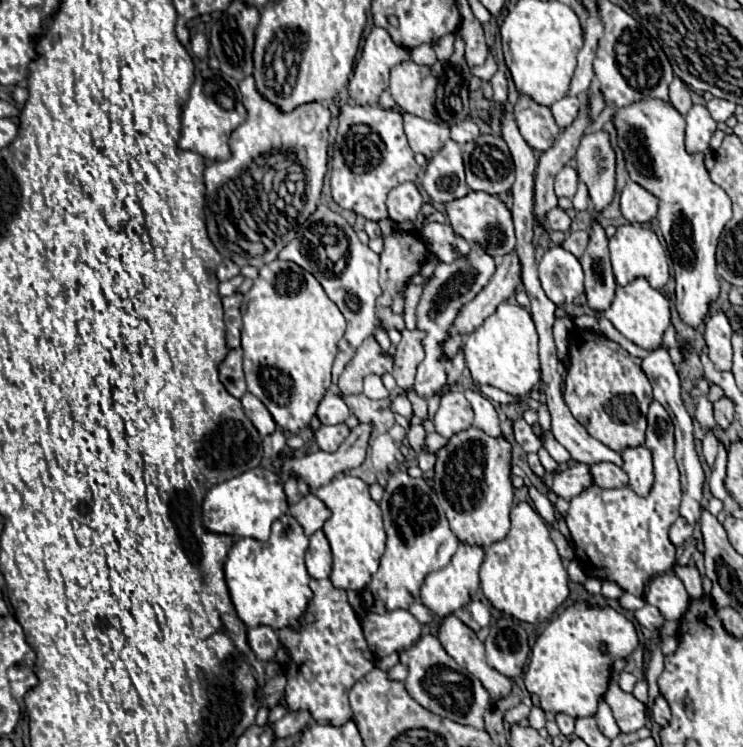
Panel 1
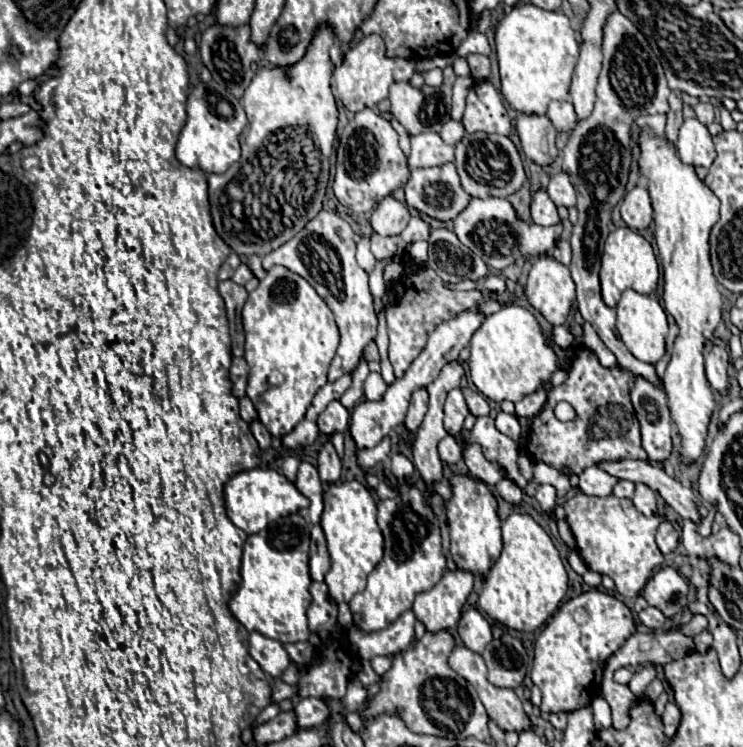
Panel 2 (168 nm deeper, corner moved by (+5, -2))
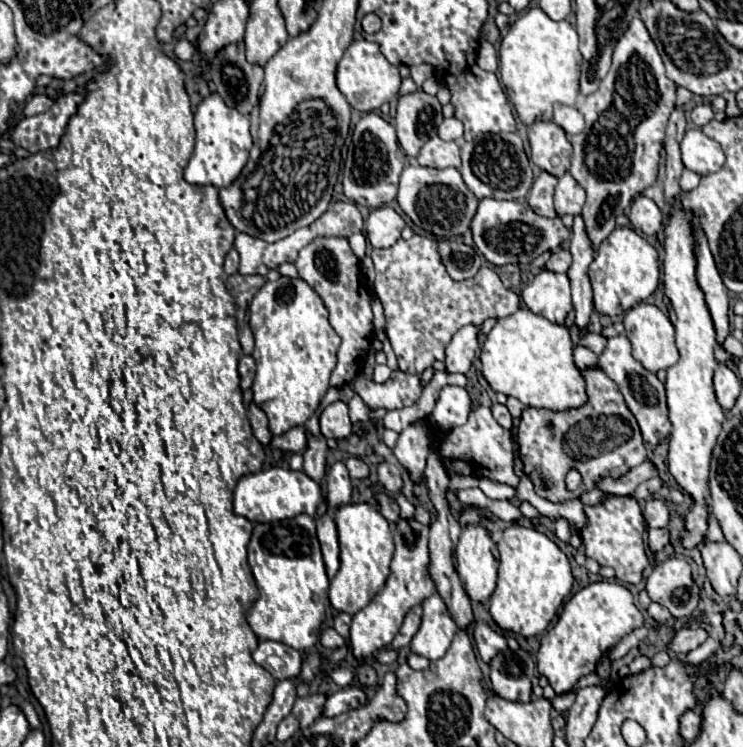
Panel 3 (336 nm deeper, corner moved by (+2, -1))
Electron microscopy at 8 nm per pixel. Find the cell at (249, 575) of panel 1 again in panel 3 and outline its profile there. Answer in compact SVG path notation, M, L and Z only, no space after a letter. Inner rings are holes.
M299 515L299 517L277 521L277 523L257 523L249 541L249 565L259 587L259 599L249 609L247 623L251 625L259 641L279 641L297 651L311 649L319 641L321 625L327 613L323 593L329 589L329 579L327 579L325 563L321 557L321 547L315 535L315 519L309 515Z

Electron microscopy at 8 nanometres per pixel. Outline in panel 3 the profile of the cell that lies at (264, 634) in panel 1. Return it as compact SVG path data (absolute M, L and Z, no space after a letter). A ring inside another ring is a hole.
M261 641L257 651L253 653L253 659L265 667L277 681L295 677L301 669L301 655L299 651L277 643L277 641Z

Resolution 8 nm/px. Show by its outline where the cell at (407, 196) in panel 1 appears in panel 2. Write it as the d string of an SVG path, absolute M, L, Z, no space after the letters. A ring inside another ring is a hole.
M392 194L386 196L376 210L372 212L372 228L380 236L396 236L400 234L410 220L408 206L400 200L396 200Z

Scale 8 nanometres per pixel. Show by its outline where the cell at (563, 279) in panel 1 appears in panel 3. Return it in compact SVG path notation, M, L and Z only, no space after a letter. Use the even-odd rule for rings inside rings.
M543 269L523 289L521 297L529 311L559 325L571 311L571 287L565 273L551 273Z

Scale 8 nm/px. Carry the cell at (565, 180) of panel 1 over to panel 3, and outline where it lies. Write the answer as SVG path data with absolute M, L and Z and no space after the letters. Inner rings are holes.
M565 173L555 187L555 211L557 211L557 215L559 217L581 215L583 203L585 203L583 187L569 173Z

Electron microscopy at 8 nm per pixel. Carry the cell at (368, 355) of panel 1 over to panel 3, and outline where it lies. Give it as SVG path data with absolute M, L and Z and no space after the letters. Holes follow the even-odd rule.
M293 427L291 431L273 437L271 445L281 449L281 451L289 451L289 453L299 453L307 447L307 439L305 439L305 427Z

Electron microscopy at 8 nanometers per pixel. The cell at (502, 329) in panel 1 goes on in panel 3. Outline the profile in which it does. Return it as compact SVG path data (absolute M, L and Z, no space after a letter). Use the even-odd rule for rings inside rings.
M525 307L499 319L487 333L481 349L481 363L483 375L491 389L517 397L523 405L549 411L567 411L587 403L585 379L573 361L569 331L563 325L551 323Z

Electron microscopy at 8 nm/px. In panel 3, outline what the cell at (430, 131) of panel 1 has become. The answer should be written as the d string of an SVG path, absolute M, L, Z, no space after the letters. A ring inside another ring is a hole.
M433 137L431 141L427 141L427 145L423 145L417 161L419 165L433 169L445 169L445 167L459 169L461 149L455 141L441 141L439 137Z

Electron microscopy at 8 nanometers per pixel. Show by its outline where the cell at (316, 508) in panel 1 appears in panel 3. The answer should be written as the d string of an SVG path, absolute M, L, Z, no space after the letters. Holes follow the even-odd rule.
M307 433L307 449L303 453L305 457L305 465L303 465L303 471L315 479L315 481L321 481L325 477L325 471L327 471L327 443L325 443L325 437L319 435L311 435Z

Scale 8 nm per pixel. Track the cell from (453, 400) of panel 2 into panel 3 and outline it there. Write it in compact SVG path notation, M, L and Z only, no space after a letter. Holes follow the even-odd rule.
M445 385L441 389L437 405L429 417L431 417L433 425L447 431L457 425L463 425L467 421L469 411L471 411L471 397L469 397L467 389L455 387L455 385Z

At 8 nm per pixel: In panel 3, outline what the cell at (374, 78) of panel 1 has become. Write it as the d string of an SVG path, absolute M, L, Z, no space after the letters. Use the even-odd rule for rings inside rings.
M357 39L347 47L337 67L337 85L353 109L361 113L369 113L369 111L377 111L383 103L391 101L397 95L401 85L401 75L399 69L383 57L379 45L375 45L373 41Z

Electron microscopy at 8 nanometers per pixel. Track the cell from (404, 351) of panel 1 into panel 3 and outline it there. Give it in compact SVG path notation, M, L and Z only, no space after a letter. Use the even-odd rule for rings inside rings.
M413 235L409 241L399 239L391 249L373 249L371 259L375 265L375 293L385 309L387 337L397 355L399 369L409 375L419 375L423 369L431 367L433 361L445 361L445 347L463 325L481 325L487 317L507 317L519 309L519 297L505 289L497 273L489 267L481 267L471 279L453 281L441 261L437 239L433 237Z

